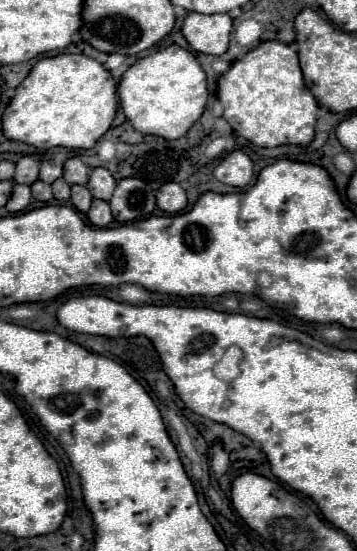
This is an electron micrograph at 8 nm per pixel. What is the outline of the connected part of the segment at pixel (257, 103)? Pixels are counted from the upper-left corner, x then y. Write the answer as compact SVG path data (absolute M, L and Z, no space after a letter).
M262 42L248 50L244 58L232 62L230 70L218 78L216 96L224 108L222 118L254 146L308 144L314 138L318 102L304 84L296 50L288 44Z

